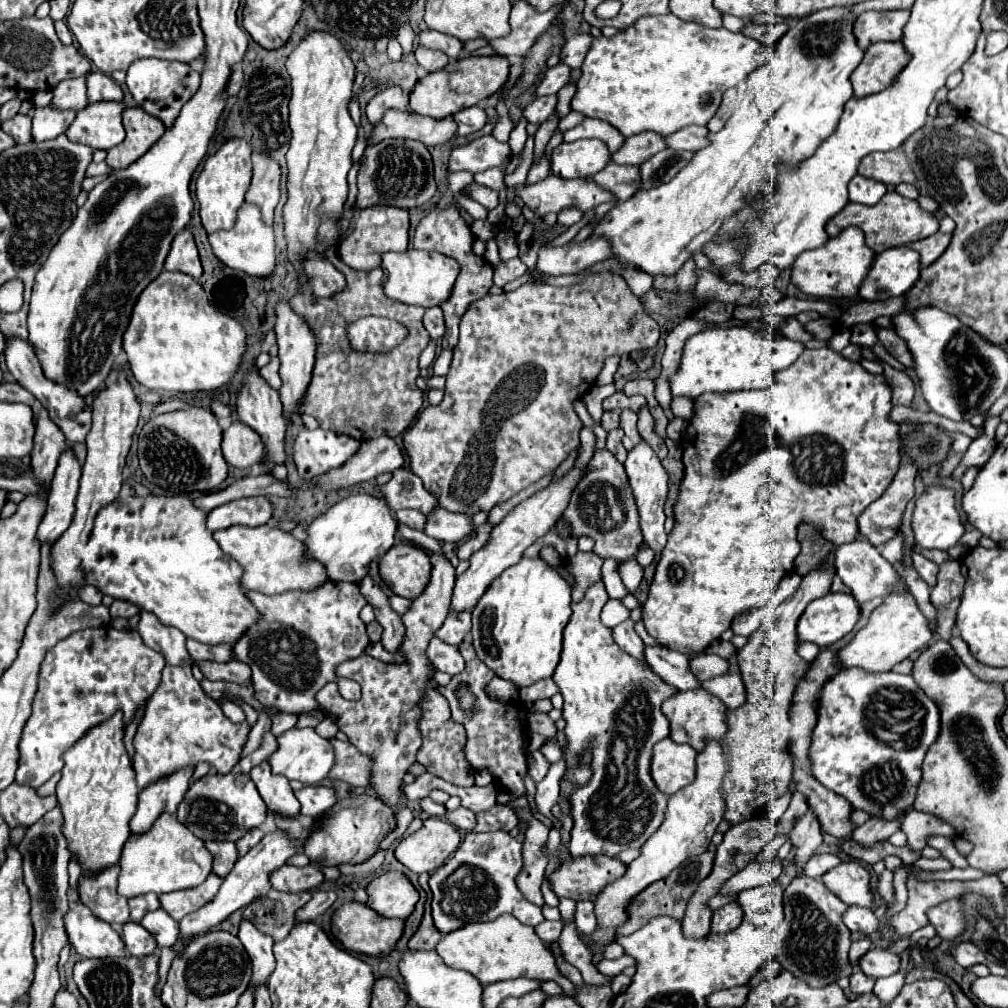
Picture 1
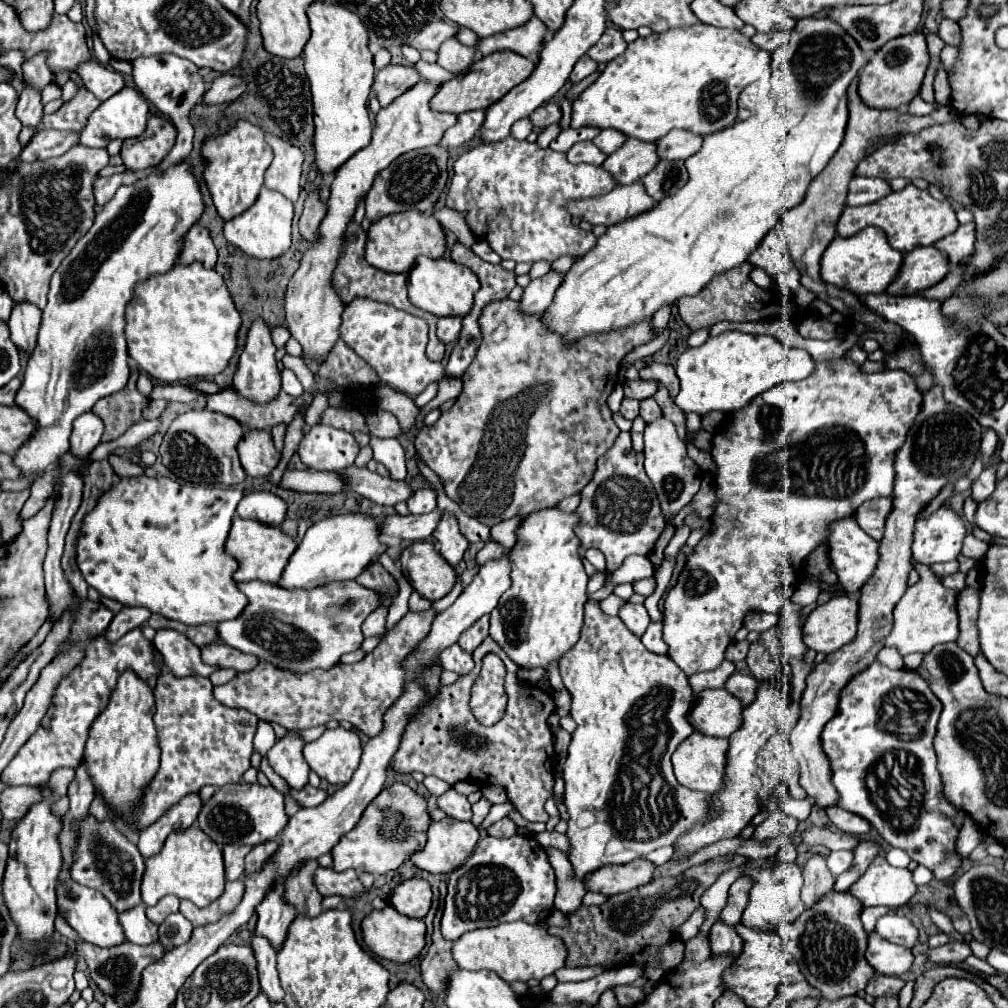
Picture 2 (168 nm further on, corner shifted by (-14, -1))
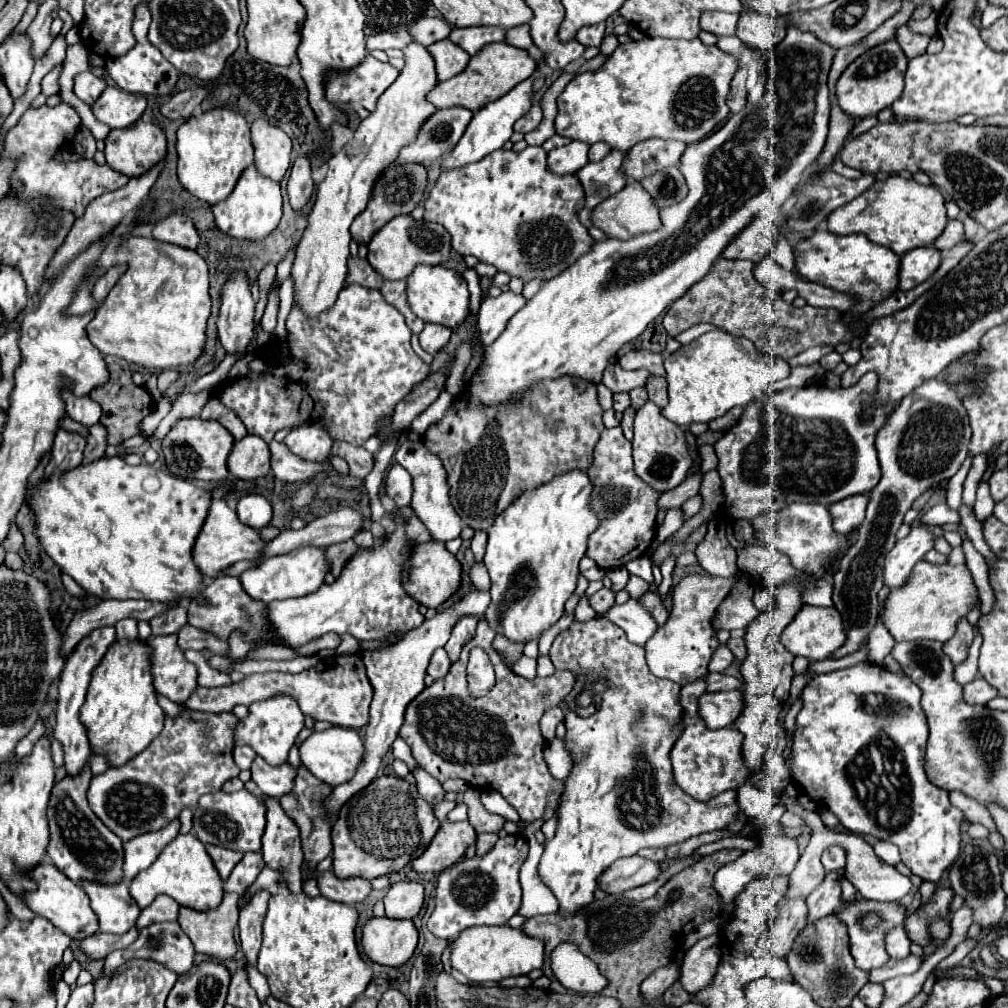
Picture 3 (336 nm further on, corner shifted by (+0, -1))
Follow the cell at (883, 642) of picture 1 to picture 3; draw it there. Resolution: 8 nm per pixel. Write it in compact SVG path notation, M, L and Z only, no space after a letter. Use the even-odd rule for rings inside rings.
M922 560L914 566L908 584L888 594L880 620L896 642L906 642L906 640L946 642L952 638L956 622L968 614L968 610L976 600L978 600L978 590L974 586L972 574L966 568L966 564L934 566Z

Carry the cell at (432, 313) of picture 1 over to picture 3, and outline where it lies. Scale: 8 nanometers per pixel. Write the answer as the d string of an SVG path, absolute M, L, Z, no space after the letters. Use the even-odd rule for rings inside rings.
M424 324L424 330L420 332L420 346L428 352L428 354L436 354L440 348L444 348L450 340L452 330L440 324Z

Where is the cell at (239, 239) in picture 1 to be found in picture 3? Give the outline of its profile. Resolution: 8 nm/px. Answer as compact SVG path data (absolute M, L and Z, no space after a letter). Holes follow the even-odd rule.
M254 166L246 168L242 172L234 192L220 204L212 208L216 224L222 232L228 236L234 236L238 240L264 240L268 234L272 234L278 228L278 222L282 218L282 194L280 194L280 184L268 180L266 176L258 174Z

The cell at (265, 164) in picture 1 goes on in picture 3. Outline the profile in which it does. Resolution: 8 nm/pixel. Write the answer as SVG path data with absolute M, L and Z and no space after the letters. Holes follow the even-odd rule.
M260 118L252 124L252 144L256 150L258 172L274 182L282 182L290 168L292 140L280 128L274 128Z

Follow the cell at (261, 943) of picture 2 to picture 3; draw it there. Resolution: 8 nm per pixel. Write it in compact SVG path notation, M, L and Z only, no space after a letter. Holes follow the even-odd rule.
M260 890L254 894L250 904L240 912L238 928L240 928L240 940L242 940L246 964L256 964L256 956L262 944L262 922L266 916L268 898L270 898L270 892Z

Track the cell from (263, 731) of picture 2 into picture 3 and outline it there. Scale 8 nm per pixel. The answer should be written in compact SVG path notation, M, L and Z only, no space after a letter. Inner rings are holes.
M236 746L236 748L234 748L234 760L236 760L236 764L238 764L242 770L250 768L250 764L254 762L254 756L256 756L256 752L254 752L250 746Z

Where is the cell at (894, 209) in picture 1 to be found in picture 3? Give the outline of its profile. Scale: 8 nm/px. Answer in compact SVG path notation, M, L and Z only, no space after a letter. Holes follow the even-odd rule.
M888 176L884 182L876 182L858 200L836 208L826 218L826 230L832 234L866 234L872 242L890 248L896 254L904 254L918 246L932 246L934 240L946 228L944 196L932 186L920 186L912 178Z

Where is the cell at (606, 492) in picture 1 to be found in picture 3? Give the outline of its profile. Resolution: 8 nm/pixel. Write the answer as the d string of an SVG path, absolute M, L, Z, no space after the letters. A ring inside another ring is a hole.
M606 428L594 448L594 462L588 468L590 480L594 480L590 506L598 512L598 520L602 520L602 524L590 534L586 554L602 570L620 568L626 562L644 556L656 536L656 500L660 494L634 474L630 452L632 444L624 438L622 428Z

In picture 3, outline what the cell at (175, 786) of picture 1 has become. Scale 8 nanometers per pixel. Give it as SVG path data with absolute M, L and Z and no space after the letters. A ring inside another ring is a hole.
M172 820L166 828L158 832L148 832L146 836L136 836L124 842L124 876L132 880L138 872L146 870L162 852L162 848L176 838L180 832L180 820Z

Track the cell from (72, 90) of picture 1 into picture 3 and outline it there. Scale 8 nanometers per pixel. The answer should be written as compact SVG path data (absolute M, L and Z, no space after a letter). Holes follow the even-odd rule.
M60 102L54 108L42 106L36 110L26 110L20 122L6 134L6 144L2 156L20 158L14 174L12 174L12 192L18 198L32 198L32 196L46 196L50 204L62 210L74 212L80 216L84 208L98 196L122 188L128 176L112 170L110 166L98 166L94 160L80 160L80 162L52 162L52 156L58 148L72 142L74 132L80 126L78 112L70 106Z

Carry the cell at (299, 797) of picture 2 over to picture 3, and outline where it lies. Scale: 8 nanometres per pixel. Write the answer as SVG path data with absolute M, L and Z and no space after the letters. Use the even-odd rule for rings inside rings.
M256 756L256 760L252 762L252 780L270 798L280 798L286 792L292 792L294 776L296 772L290 764L270 766L260 756Z

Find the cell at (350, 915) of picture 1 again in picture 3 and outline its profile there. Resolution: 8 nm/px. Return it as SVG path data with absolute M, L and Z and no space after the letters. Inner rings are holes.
M370 918L362 926L364 954L382 966L404 964L418 944L418 932L412 920Z

